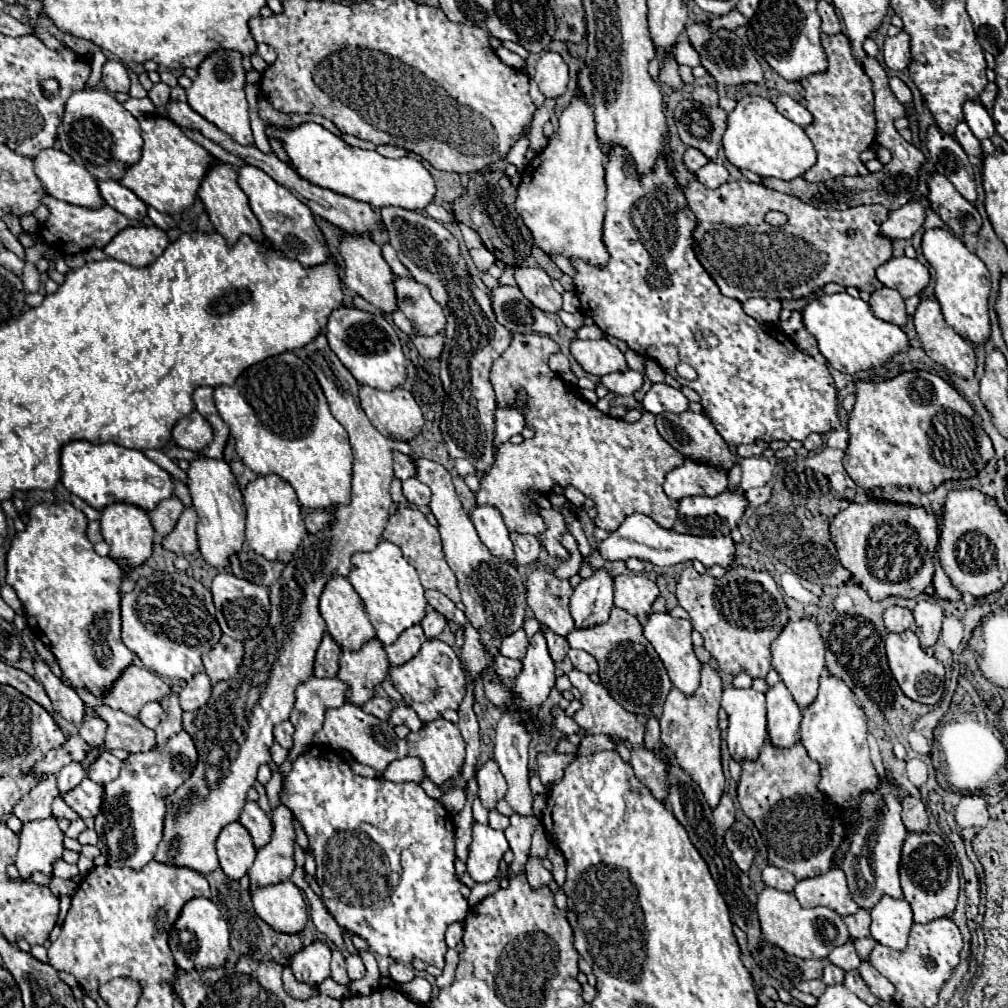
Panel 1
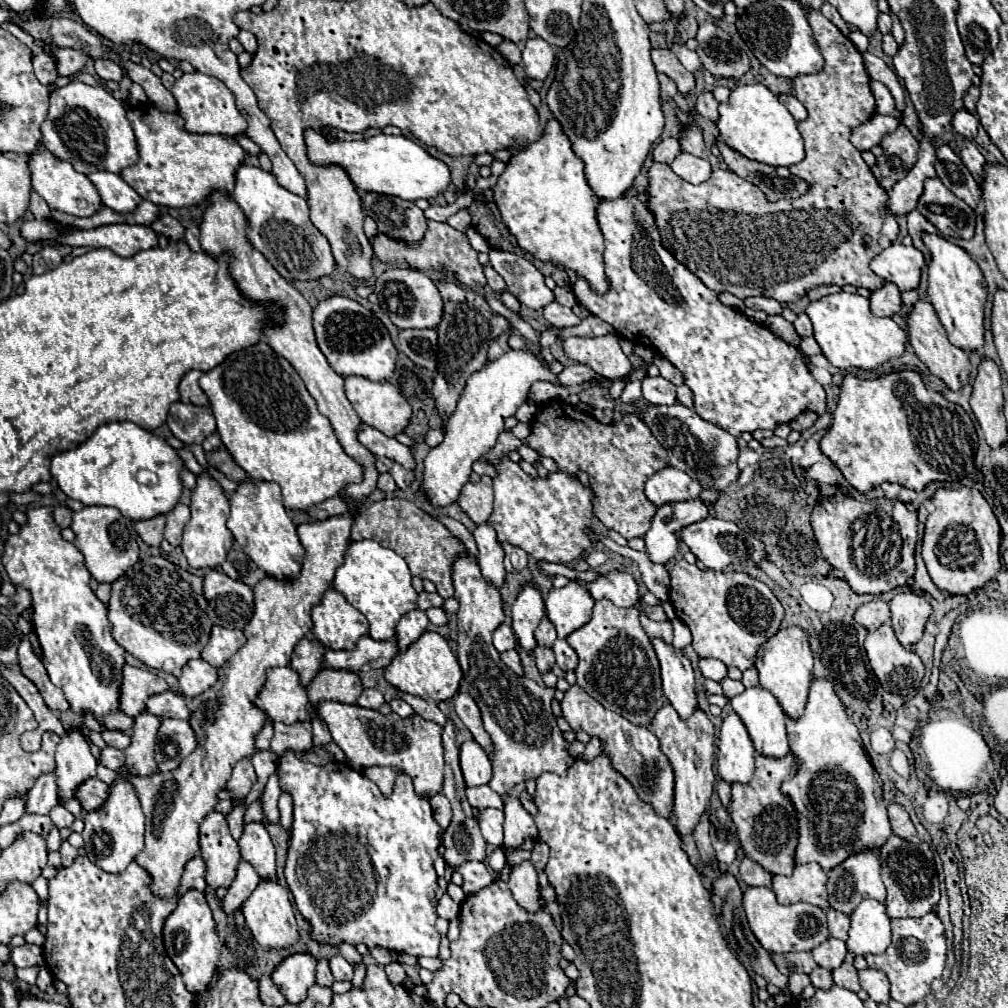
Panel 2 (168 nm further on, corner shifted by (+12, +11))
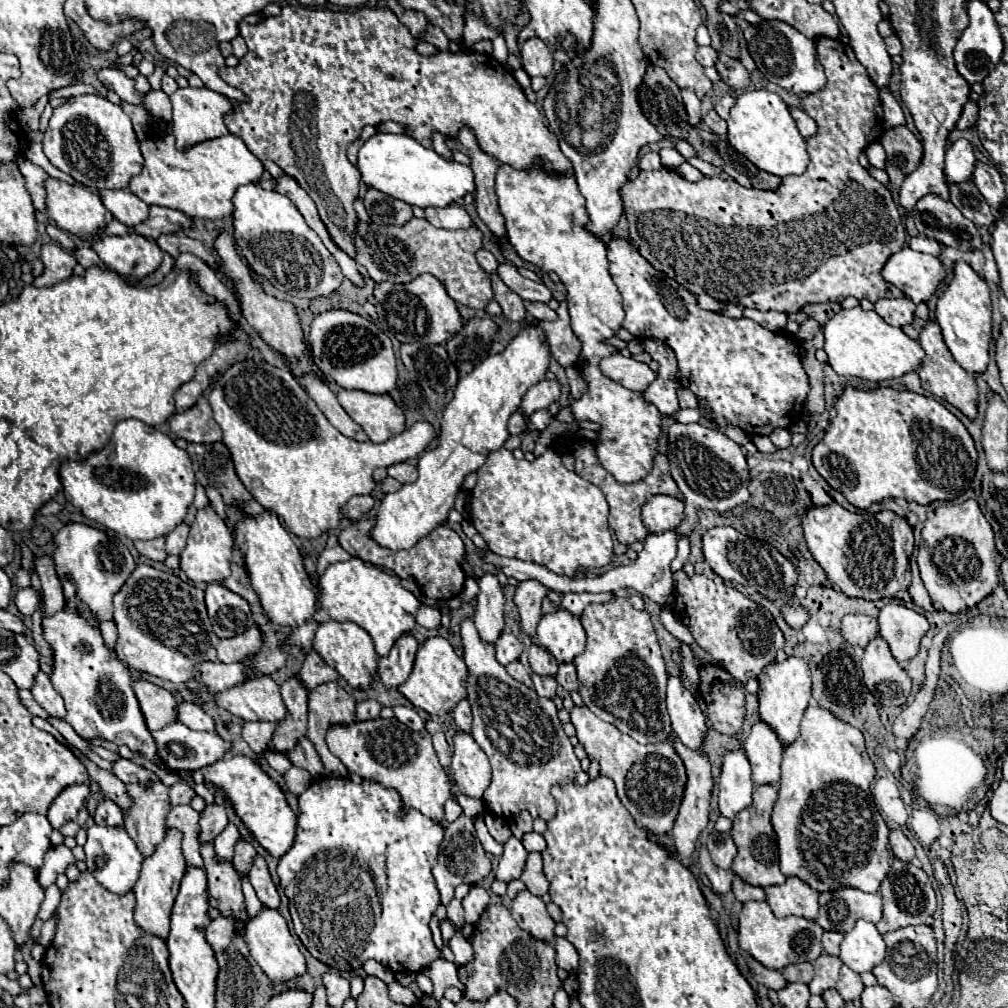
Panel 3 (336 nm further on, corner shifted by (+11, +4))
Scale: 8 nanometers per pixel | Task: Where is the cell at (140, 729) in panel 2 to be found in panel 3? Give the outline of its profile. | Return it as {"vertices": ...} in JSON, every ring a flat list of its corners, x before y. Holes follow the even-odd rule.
{"vertices":[[153,782,151,788,129,784,127,790,133,806,125,812,125,830,137,840,137,848,141,848,141,854,147,858,165,838,165,818,171,810,169,788,163,786,163,782]]}

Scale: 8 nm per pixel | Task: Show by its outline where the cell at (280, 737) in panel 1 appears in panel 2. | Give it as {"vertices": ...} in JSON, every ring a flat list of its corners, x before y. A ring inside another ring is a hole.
{"vertices":[[298,721,294,725,284,723,272,723,274,725,274,737,272,737,272,751,276,755,282,755,286,749,292,751,308,751,312,749,312,723,310,721]]}

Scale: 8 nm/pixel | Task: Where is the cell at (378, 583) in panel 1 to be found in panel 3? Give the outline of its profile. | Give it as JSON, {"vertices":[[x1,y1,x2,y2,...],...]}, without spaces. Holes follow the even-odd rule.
{"vertices":[[359,558,331,564,317,580,317,598,331,620,355,622,367,630,379,656,387,656,395,640,413,630,415,614,419,608,419,600,407,592,397,578,379,572,377,568,365,566]]}

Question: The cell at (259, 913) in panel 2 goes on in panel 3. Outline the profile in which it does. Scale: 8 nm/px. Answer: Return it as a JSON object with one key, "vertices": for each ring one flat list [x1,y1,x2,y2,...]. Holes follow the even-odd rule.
{"vertices":[[263,908,257,914,257,918,251,918,245,924,245,942,249,946,249,952,251,952,253,960,261,966,265,976,269,976,269,980,273,980,273,984,287,982,295,976,305,974,305,958,303,958,301,950,297,948,291,932,287,928,285,918,277,910]]}

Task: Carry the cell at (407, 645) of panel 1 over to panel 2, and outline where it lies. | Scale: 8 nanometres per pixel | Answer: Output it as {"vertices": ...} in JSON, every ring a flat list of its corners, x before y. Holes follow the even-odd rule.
{"vertices":[[364,635,358,639,358,645,352,651,328,651,322,667,348,669,354,673,384,669,396,653,396,635,392,641,374,641,370,635]]}

